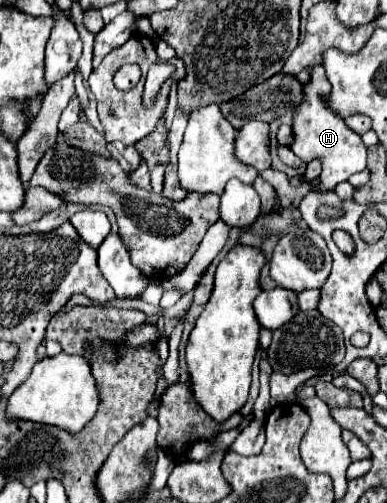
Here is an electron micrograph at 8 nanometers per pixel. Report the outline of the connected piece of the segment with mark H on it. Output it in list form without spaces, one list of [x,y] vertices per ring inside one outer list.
[[[313,63],[309,81],[303,83],[303,95],[305,99],[295,107],[293,113],[293,141],[289,149],[305,163],[311,163],[313,159],[321,159],[321,177],[319,187],[313,187],[313,191],[331,191],[339,183],[347,181],[353,173],[359,173],[365,169],[367,161],[367,147],[363,145],[361,137],[351,131],[345,121],[329,111],[329,107],[321,101],[321,95],[331,91],[331,83],[327,83],[327,77],[323,75],[321,63]]]

